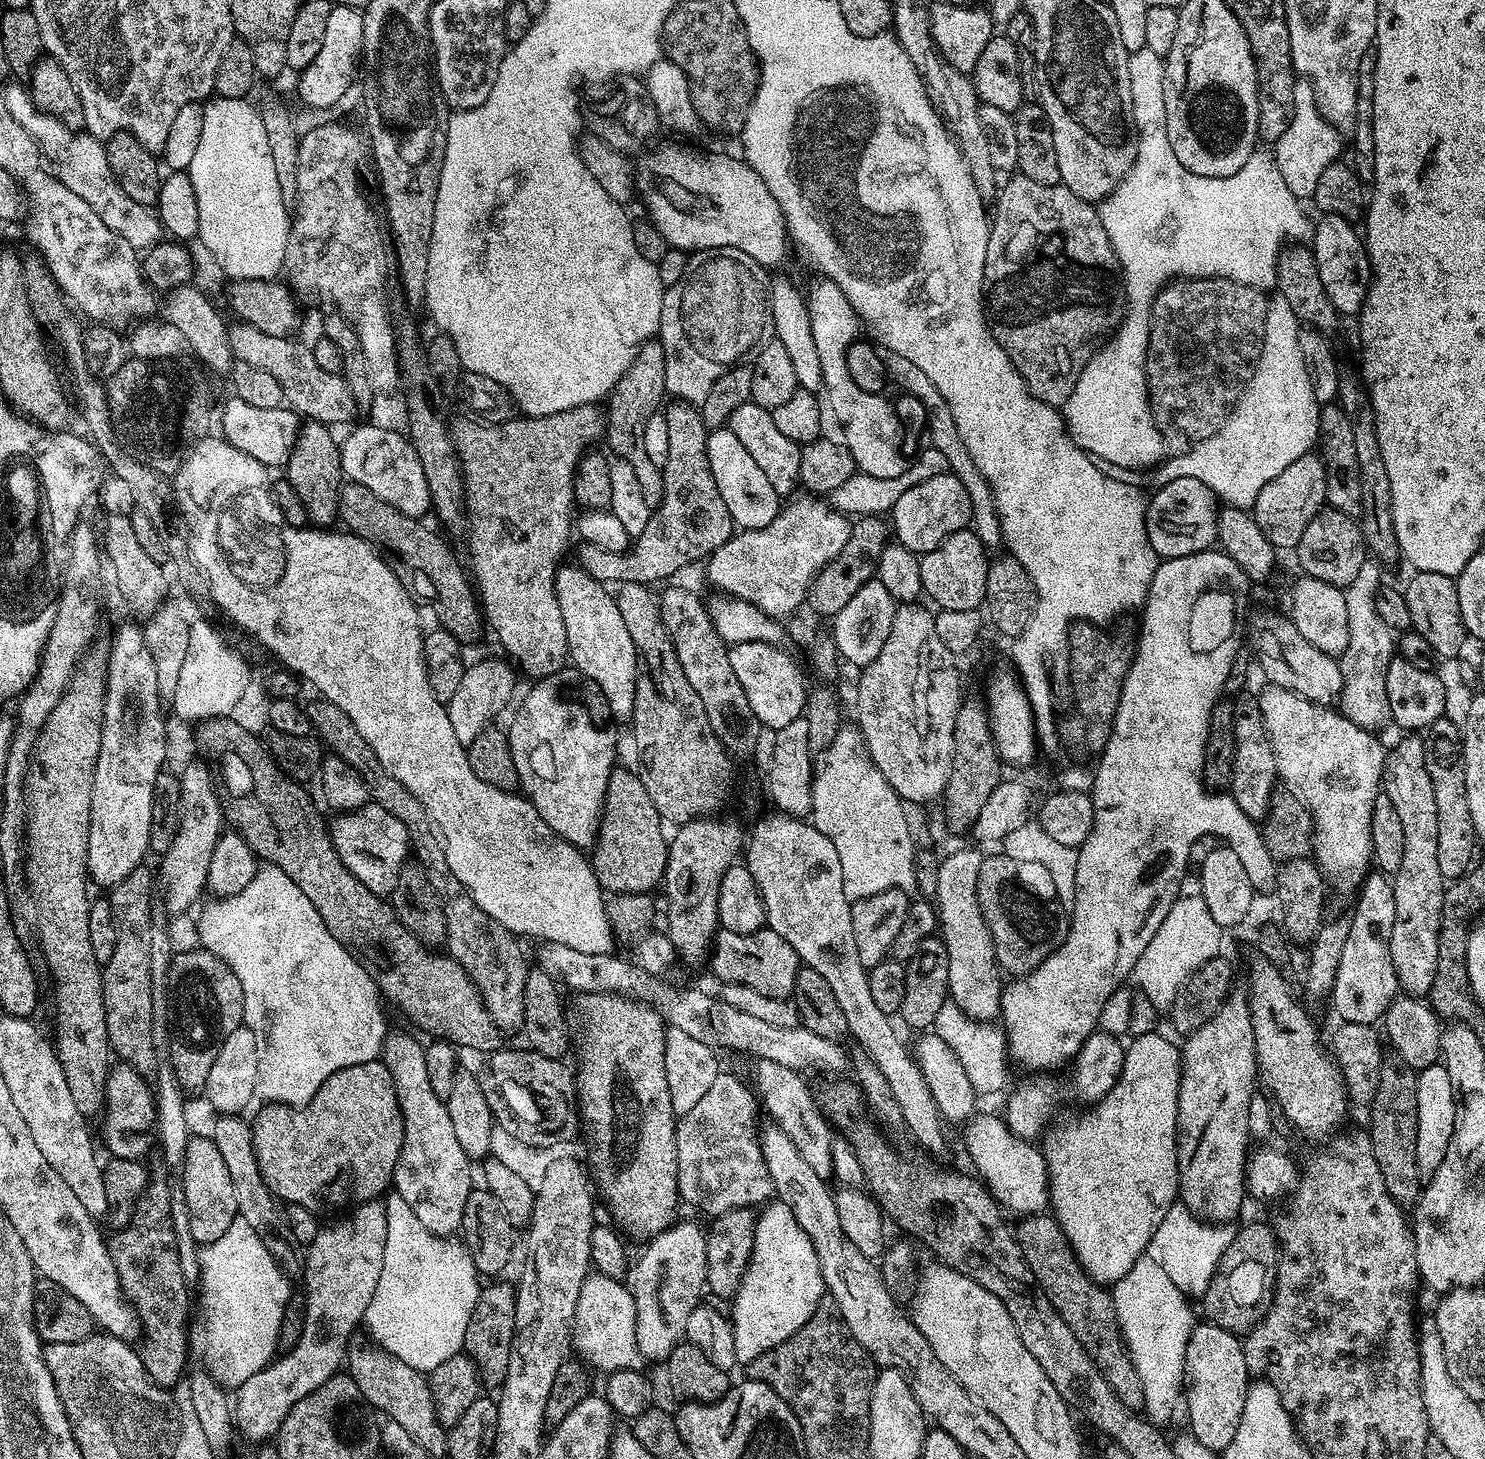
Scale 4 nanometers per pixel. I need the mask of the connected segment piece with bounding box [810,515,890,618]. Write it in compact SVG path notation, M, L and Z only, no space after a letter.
M865 515L852 524L852 536L846 546L842 546L840 553L820 571L820 575L812 583L810 608L812 604L814 611L821 612L827 618L834 618L840 613L842 606L846 606L846 602L850 602L850 598L854 598L854 594L858 594L858 590L866 586L866 582L874 579L880 555L890 540L889 525L885 521L884 525L882 521L884 520L879 515Z

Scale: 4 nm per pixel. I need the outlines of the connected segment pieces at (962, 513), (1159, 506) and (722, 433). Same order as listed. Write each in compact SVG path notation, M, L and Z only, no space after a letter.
M947 474L927 478L906 490L898 499L897 504L891 508L890 517L892 517L890 524L894 529L895 539L912 553L923 554L937 548L950 534L965 531L969 527L972 518L972 503L966 494L966 486L962 486L962 482L958 482L956 476Z
M1178 478L1151 493L1144 513L1148 544L1157 557L1173 560L1195 552L1209 551L1217 543L1218 498L1198 478Z
M721 426L708 434L708 457L710 458L710 470L714 474L714 482L718 482L718 494L722 494L722 502L726 502L726 510L730 510L733 525L741 529L764 528L782 511L782 497L770 486L770 478L762 474L758 462L750 456L750 450L742 446L738 440L738 434L734 434L731 428Z

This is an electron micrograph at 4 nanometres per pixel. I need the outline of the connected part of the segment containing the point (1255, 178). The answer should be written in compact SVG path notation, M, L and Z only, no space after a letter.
M1140 48L1129 55L1128 69L1132 87L1130 112L1134 117L1134 132L1138 137L1135 141L1136 162L1123 182L1098 208L1102 226L1106 226L1106 234L1120 263L1126 307L1120 327L1088 359L1070 398L1062 406L1062 415L1069 436L1079 448L1105 465L1113 464L1113 468L1110 468L1111 475L1144 490L1147 489L1147 478L1132 468L1148 468L1164 456L1164 436L1156 429L1157 417L1148 399L1146 365L1150 359L1153 334L1152 303L1162 289L1177 278L1237 280L1251 288L1275 289L1280 240L1287 236L1307 237L1310 220L1308 224L1303 210L1296 205L1299 204L1297 197L1292 195L1286 182L1282 182L1282 174L1271 153L1266 154L1263 150L1252 153L1246 164L1230 176L1198 175L1186 170L1175 157L1166 136L1162 57L1154 54L1154 50Z

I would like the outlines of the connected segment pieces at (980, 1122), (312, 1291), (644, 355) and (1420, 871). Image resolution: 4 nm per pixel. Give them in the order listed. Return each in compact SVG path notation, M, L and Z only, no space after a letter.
M986 1114L975 1115L968 1123L966 1130L966 1148L977 1170L976 1173L988 1188L996 1203L1005 1211L1018 1212L1020 1216L1037 1215L1043 1213L1049 1205L1048 1198L1048 1168L1045 1166L1043 1153L1035 1145L1019 1140L1009 1130L1003 1117Z
M368 1200L365 1204L355 1205L353 1216L348 1216L345 1220L340 1220L337 1224L321 1227L320 1232L314 1238L314 1242L307 1245L306 1259L304 1260L304 1270L302 1273L302 1281L304 1280L304 1308L305 1308L305 1322L302 1326L302 1334L298 1339L298 1344L290 1349L289 1352L277 1355L273 1359L272 1363L267 1364L262 1370L258 1370L250 1378L246 1378L246 1382L242 1382L240 1387L235 1389L234 1392L234 1424L237 1429L240 1428L244 1431L244 1436L248 1440L258 1440L257 1442L268 1442L273 1439L279 1433L280 1428L284 1425L284 1419L287 1418L288 1412L294 1405L297 1404L302 1398L306 1398L314 1390L318 1390L318 1386L322 1386L329 1378L329 1373L316 1372L314 1370L322 1370L325 1368L325 1358L340 1358L347 1357L348 1355L348 1343L352 1339L354 1333L361 1327L364 1314L367 1312L370 1306L370 1298L376 1296L376 1287L378 1286L378 1278L384 1272L384 1247L386 1246L386 1208L380 1200Z
M653 338L641 345L636 361L612 389L606 407L606 441L612 447L613 454L620 456L616 458L634 470L638 486L642 486L642 496L653 510L664 499L664 474L661 465L647 456L646 428L651 416L659 413L665 403L665 382L663 346L659 339Z
M1416 734L1405 736L1408 737L1398 741L1393 752L1391 749L1387 753L1386 779L1382 784L1390 802L1394 802L1394 810L1398 810L1404 835L1402 866L1392 880L1392 901L1396 907L1392 961L1401 989L1424 998L1431 993L1438 970L1446 881L1438 866L1438 806L1434 806L1434 786L1428 773L1428 763L1424 761L1425 741L1421 737L1419 740Z

